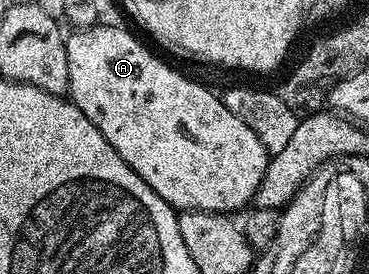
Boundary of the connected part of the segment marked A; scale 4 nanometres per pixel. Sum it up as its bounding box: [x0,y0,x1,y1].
[66,25,268,213]

